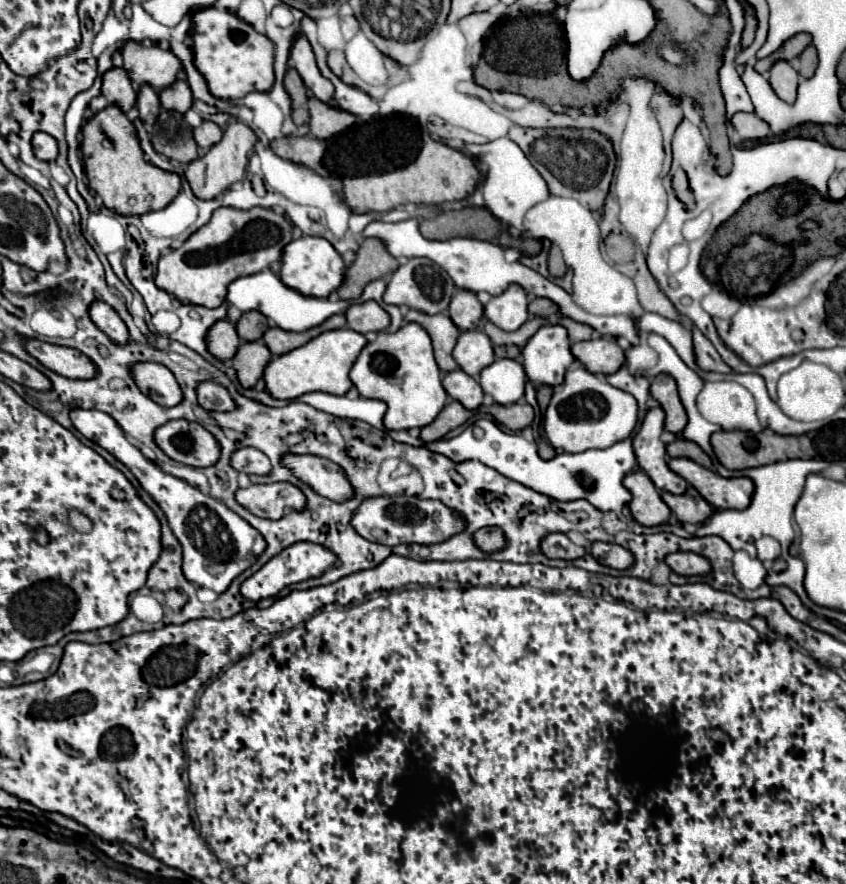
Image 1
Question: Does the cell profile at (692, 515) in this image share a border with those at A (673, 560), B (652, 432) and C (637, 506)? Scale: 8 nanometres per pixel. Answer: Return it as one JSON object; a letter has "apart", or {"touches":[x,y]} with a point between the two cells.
{"A":"apart","B":{"touches":[674,494]},"C":{"touches":[666,504]}}

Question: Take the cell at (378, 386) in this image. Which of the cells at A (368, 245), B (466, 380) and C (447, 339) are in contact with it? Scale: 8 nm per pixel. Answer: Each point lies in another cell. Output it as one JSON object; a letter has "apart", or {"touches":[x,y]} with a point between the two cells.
{"A":"apart","B":{"touches":[444,388]},"C":{"touches":[431,343]}}

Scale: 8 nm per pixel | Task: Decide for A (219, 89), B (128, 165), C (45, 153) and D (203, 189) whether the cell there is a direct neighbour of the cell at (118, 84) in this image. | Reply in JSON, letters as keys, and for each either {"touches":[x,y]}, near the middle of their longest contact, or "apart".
{"A":"apart","B":{"touches":[118,107]},"C":"apart","D":"apart"}

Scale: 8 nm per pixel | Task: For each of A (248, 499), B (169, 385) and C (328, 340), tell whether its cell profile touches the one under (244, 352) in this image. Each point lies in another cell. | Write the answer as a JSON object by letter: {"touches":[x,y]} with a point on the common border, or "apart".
{"A":"apart","B":"apart","C":{"touches":[264,367]}}

